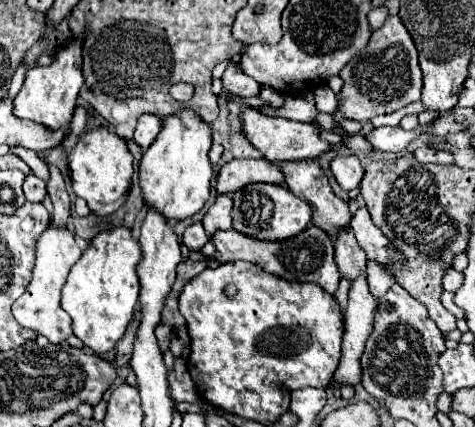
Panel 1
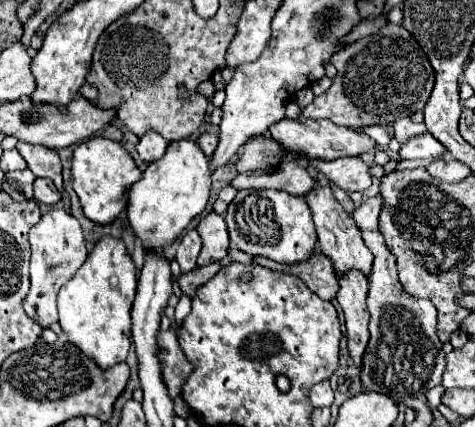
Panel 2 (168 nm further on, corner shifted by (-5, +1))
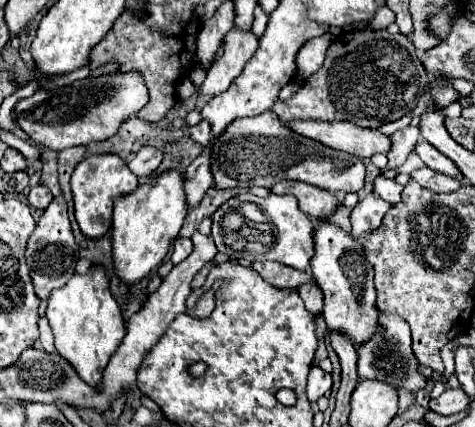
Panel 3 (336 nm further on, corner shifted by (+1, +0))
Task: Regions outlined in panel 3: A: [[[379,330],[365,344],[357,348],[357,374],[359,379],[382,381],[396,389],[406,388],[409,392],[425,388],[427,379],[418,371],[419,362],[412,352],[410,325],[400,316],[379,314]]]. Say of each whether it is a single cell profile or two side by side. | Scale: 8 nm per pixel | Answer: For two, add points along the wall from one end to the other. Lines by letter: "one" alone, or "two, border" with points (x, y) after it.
A: one

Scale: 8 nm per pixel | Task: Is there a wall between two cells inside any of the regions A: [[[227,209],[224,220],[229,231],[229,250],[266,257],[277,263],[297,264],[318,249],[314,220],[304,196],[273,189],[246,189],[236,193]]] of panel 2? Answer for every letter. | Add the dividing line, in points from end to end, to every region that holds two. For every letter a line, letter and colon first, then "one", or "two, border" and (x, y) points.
A: one

